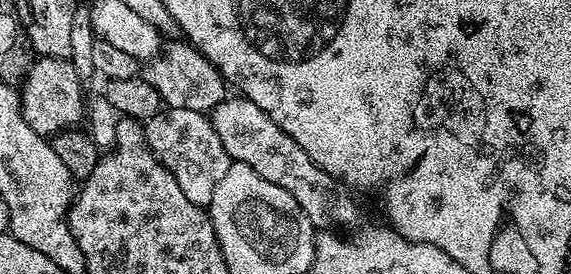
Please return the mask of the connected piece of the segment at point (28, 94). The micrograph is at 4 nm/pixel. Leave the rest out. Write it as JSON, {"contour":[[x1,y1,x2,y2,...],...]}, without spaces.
{"contour":[[36,57,21,83,25,124,29,124,33,132,44,136,54,136,78,127,79,121,82,118,84,121,85,118,83,86,84,79,77,76,73,64,68,59]]}

